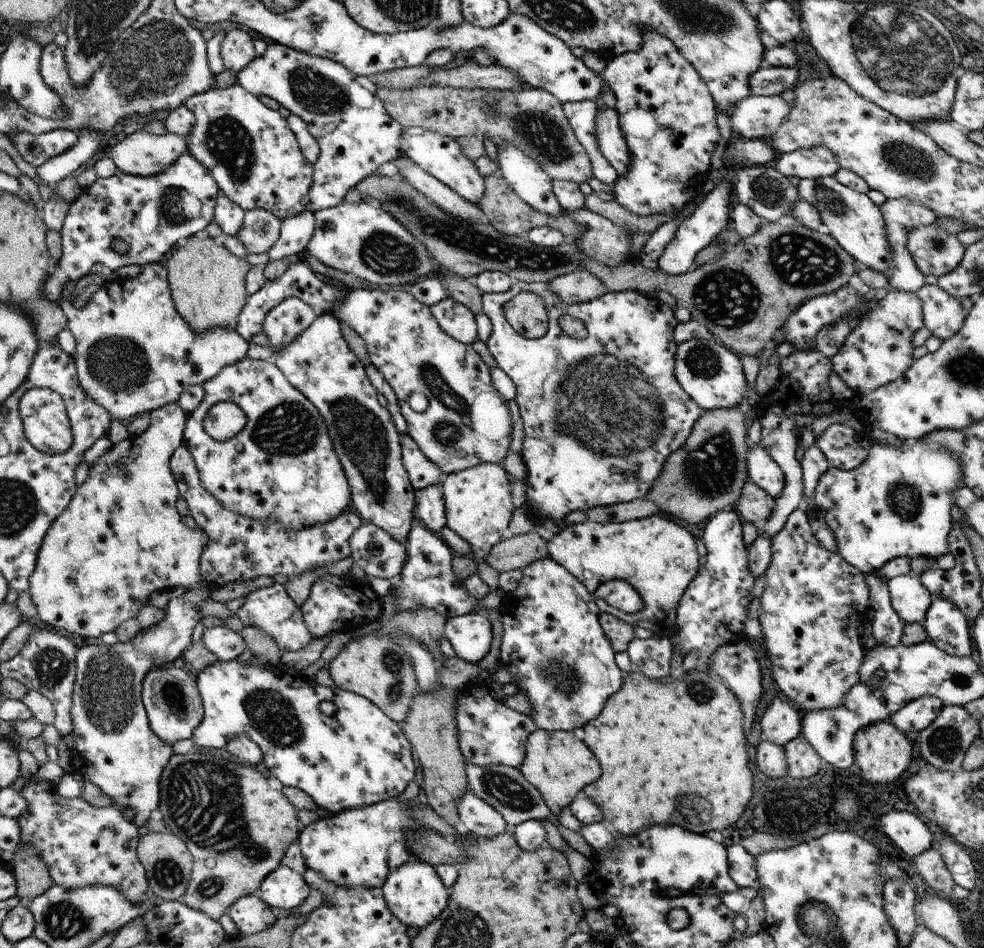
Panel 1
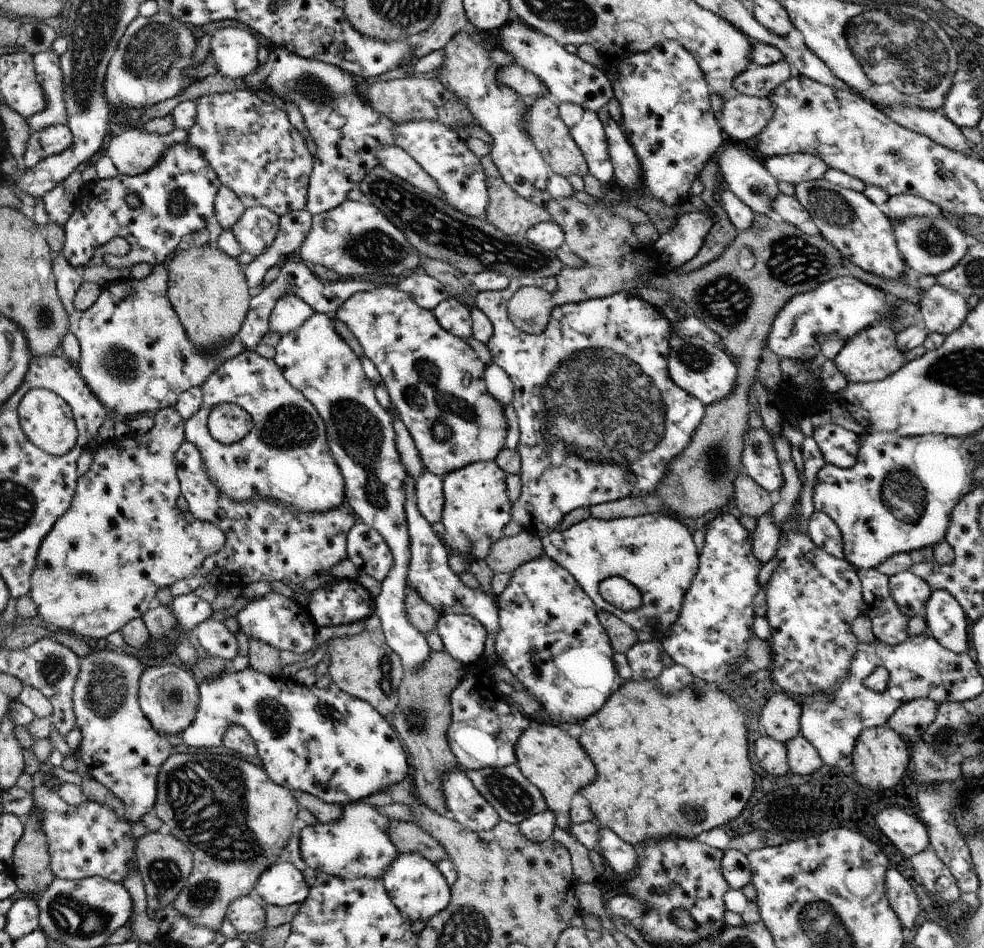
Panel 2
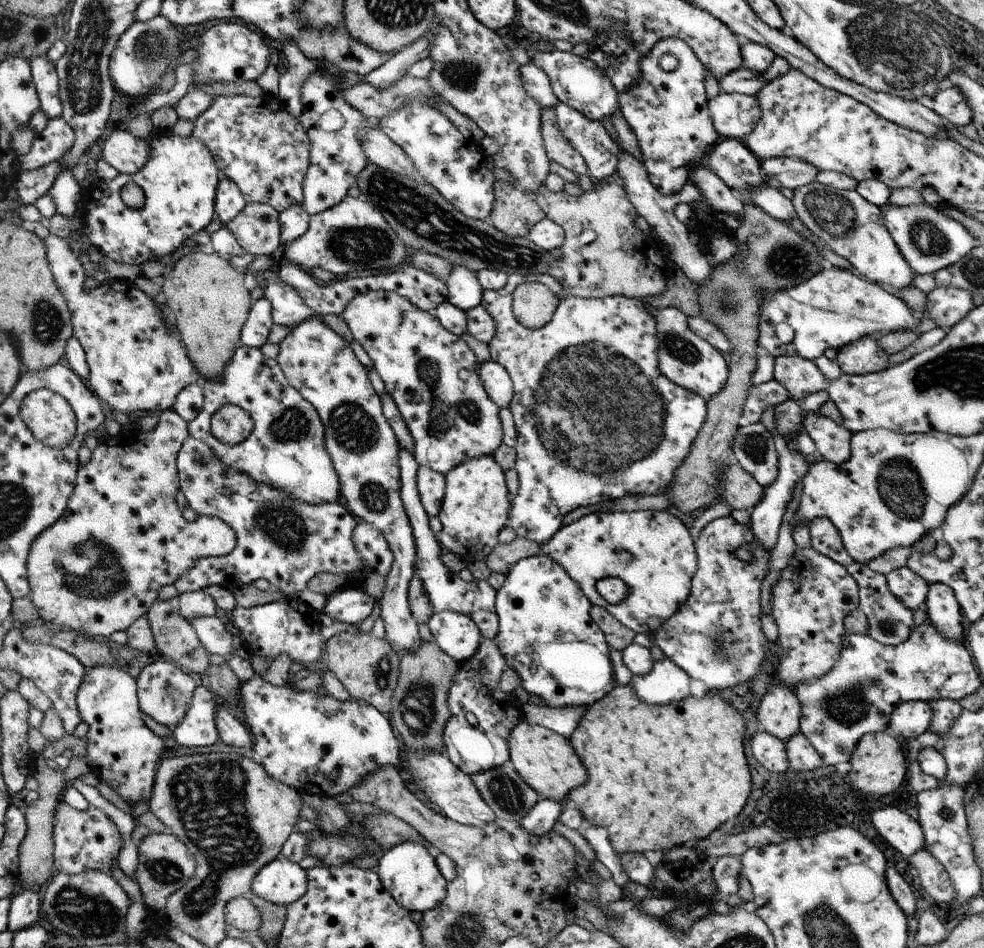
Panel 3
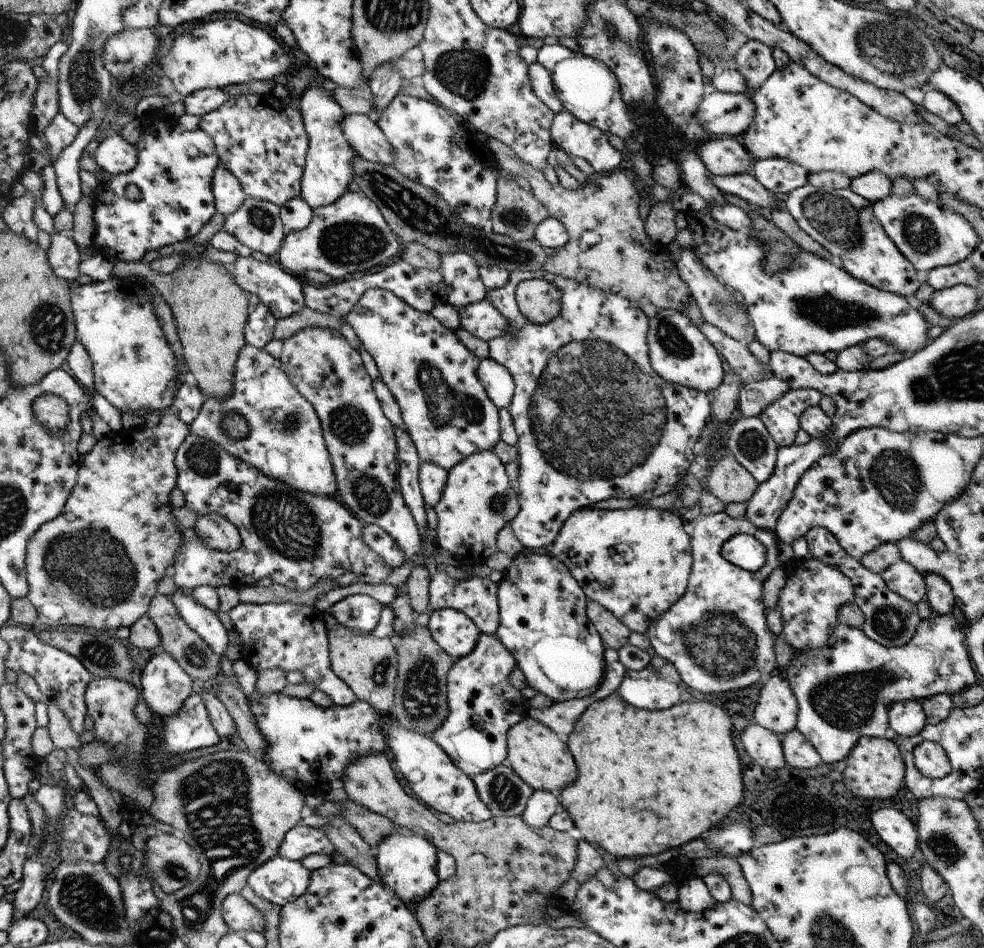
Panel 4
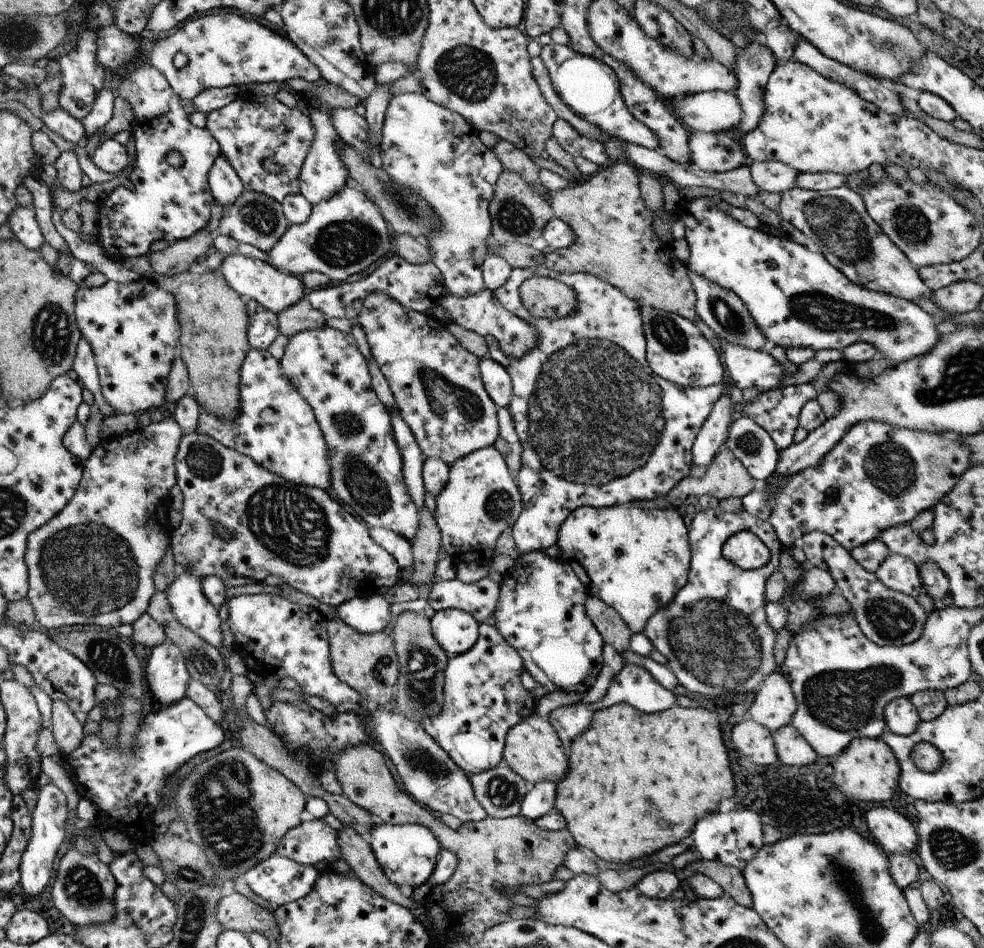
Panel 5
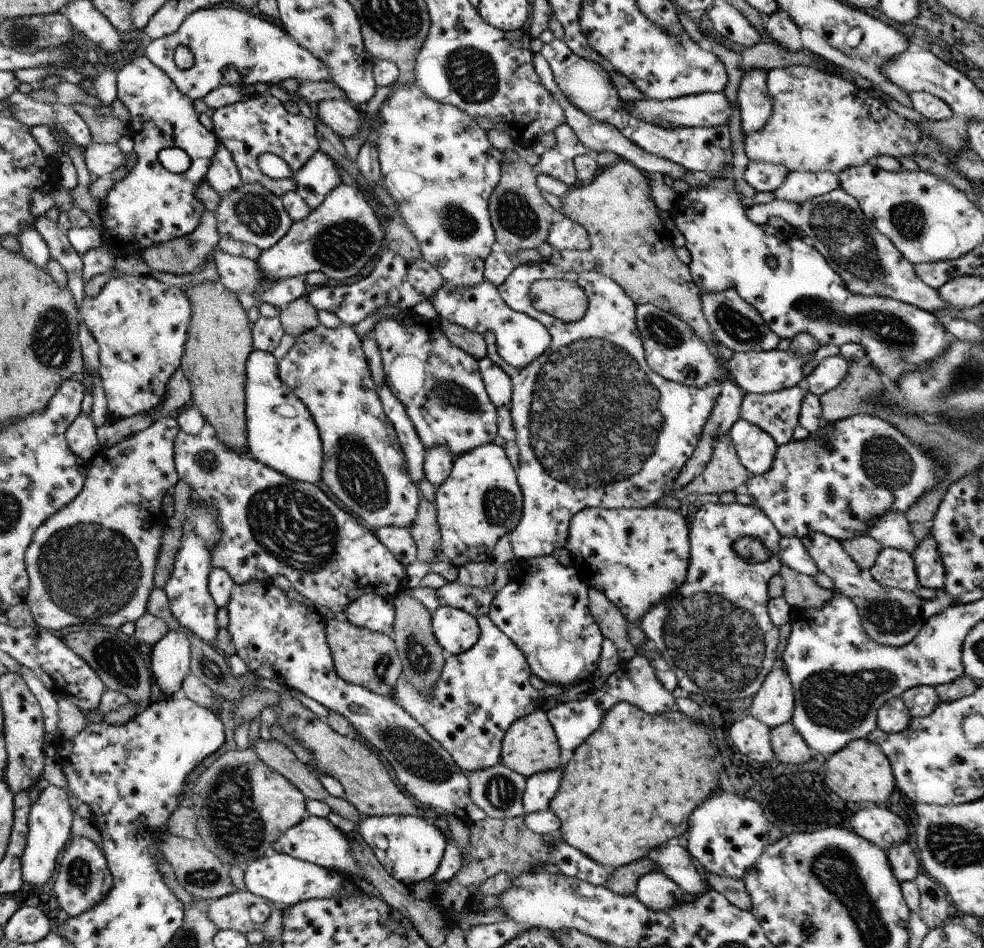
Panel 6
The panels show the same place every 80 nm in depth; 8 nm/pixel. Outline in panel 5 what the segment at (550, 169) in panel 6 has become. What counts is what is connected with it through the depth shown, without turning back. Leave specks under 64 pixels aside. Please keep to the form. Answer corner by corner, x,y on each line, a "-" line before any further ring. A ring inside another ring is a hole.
558,117
552,124
551,136
556,138
562,149
574,158
584,157
599,168
615,162
606,153
604,143
600,139
581,135
567,120

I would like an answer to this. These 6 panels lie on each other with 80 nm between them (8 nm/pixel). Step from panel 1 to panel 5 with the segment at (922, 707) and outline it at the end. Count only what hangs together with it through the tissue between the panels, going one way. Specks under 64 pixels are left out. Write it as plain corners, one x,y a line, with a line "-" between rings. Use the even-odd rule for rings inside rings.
906,697
894,699
884,713
888,730
898,735
911,735
922,721
916,707

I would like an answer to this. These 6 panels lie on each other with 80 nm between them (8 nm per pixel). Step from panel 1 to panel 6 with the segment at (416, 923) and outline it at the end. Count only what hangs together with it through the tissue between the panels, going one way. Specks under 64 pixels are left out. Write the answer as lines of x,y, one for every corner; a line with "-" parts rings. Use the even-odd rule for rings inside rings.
398,815
387,817
361,816
355,831
361,834
384,870
398,882
408,887
432,878
442,862
447,847
446,838
442,836
442,832
436,826
428,824
426,820
416,818
416,815
405,817

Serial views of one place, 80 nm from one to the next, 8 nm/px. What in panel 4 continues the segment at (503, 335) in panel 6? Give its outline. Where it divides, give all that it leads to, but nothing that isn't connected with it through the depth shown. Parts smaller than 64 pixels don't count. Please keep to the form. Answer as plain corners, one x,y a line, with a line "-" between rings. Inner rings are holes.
486,298
468,307
458,308
458,312
461,328
486,342
511,331
509,321

